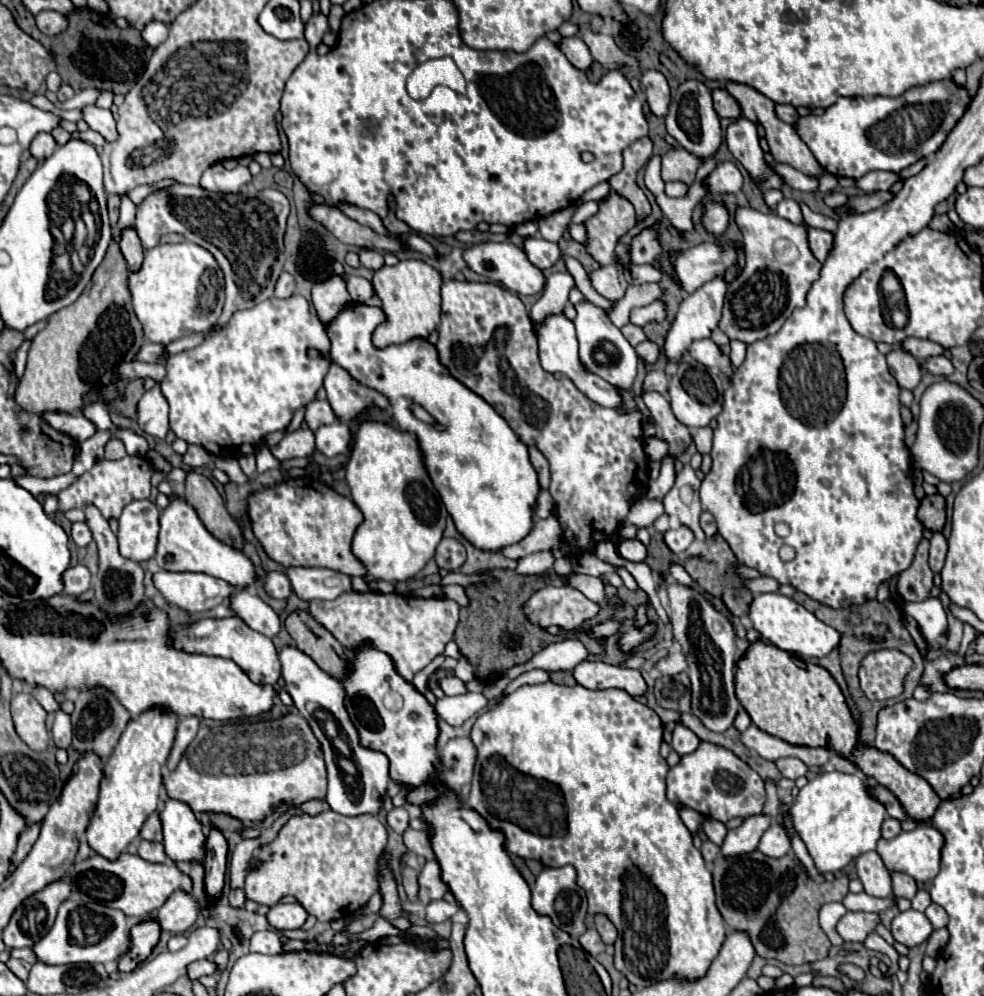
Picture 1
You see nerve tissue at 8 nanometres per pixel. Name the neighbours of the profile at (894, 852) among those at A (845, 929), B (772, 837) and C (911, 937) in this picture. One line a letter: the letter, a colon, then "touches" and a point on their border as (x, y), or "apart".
A: apart
B: apart
C: apart

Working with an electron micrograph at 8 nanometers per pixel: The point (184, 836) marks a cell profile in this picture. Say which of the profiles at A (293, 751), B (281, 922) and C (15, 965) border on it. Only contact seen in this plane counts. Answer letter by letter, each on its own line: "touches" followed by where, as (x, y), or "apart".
A: touches (183, 802)
B: apart
C: apart

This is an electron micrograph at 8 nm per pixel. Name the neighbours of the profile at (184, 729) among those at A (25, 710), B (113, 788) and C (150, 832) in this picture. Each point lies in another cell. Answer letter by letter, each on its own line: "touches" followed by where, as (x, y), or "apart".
A: apart
B: touches (172, 744)
C: apart

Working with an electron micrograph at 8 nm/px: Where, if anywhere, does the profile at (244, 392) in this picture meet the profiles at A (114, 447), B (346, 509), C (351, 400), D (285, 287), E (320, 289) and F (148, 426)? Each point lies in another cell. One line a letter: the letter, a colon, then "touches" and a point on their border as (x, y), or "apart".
A: apart
B: apart
C: touches (324, 375)
D: touches (283, 298)
E: touches (317, 315)
F: touches (167, 403)

